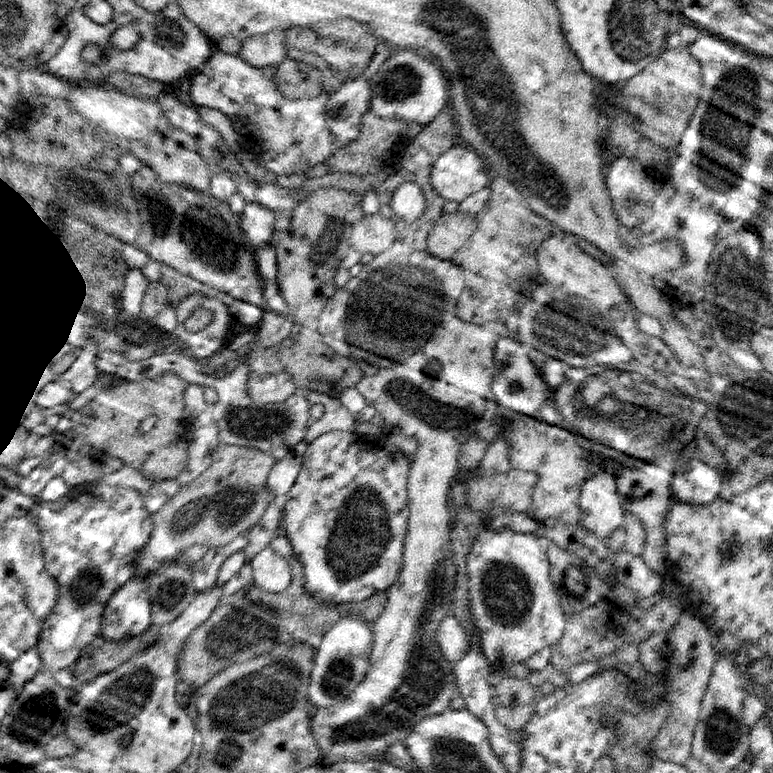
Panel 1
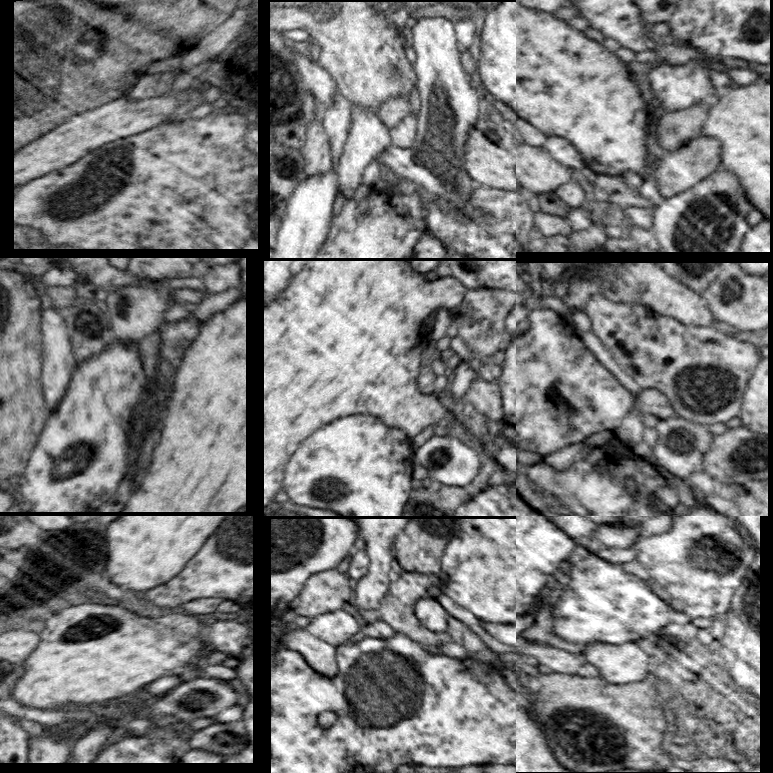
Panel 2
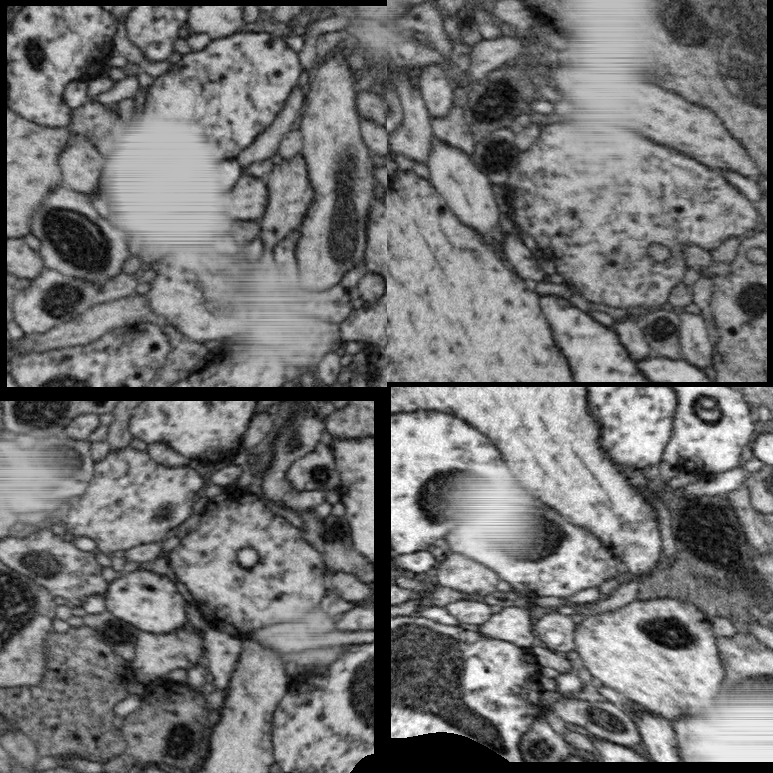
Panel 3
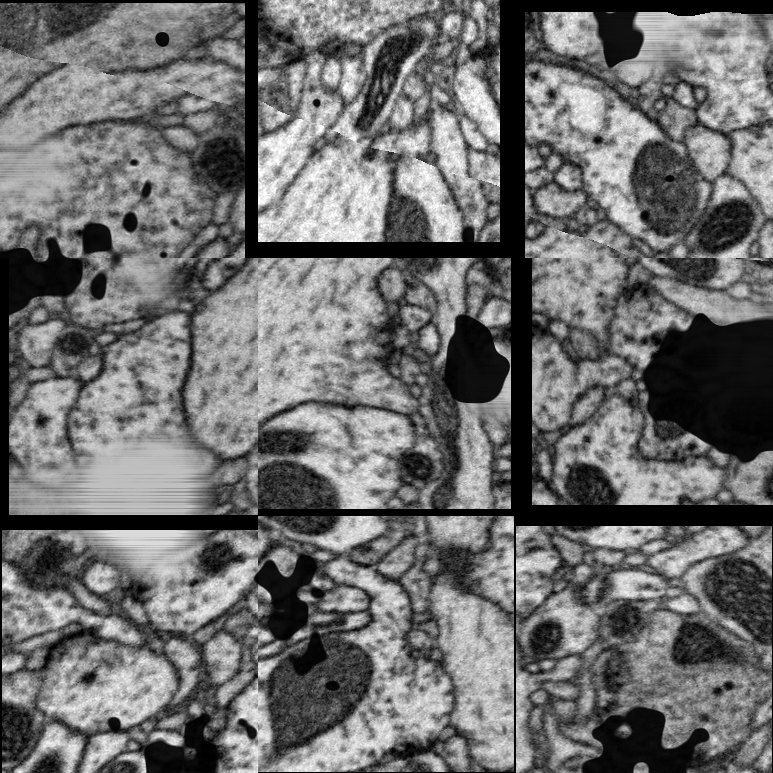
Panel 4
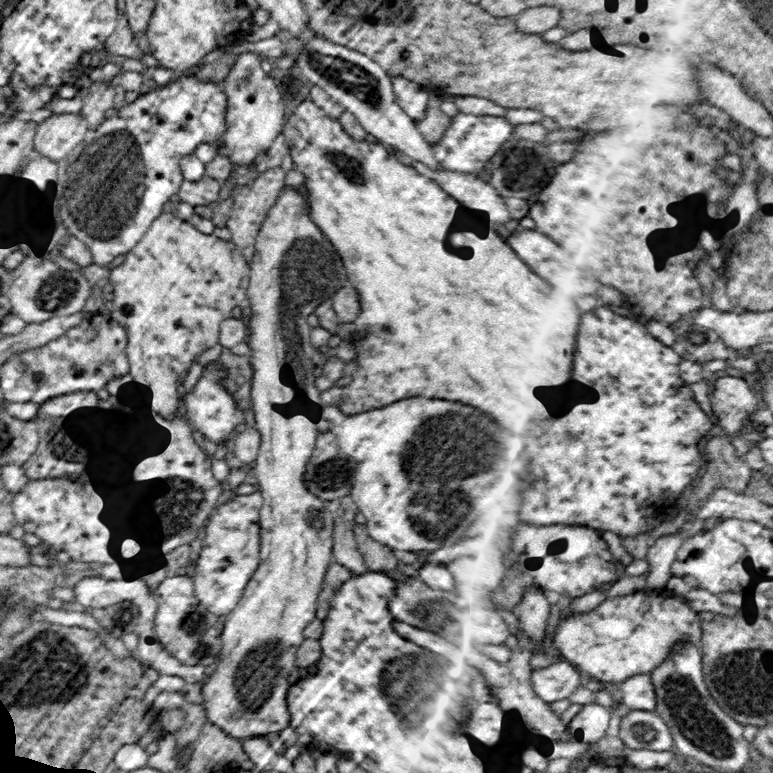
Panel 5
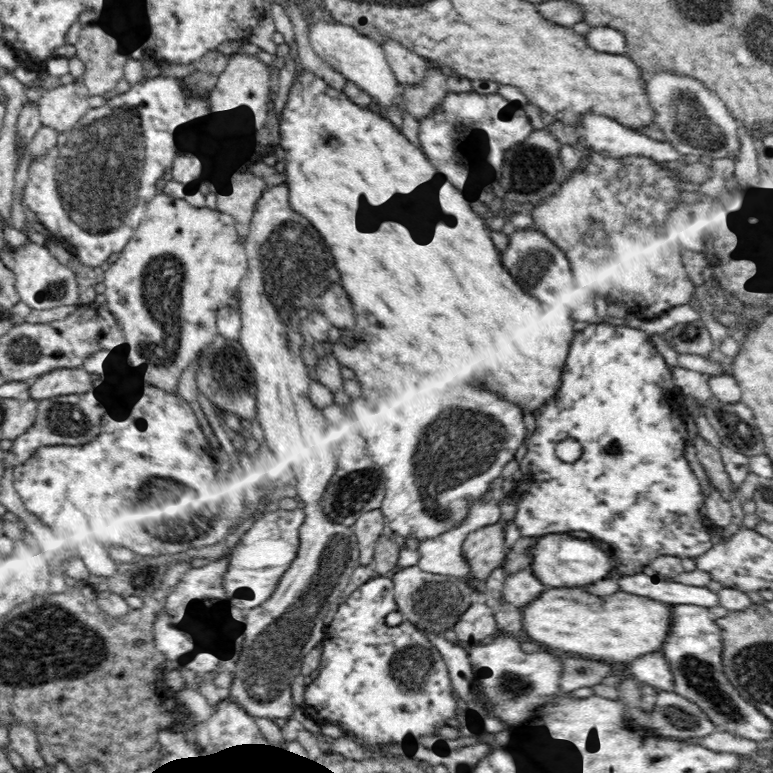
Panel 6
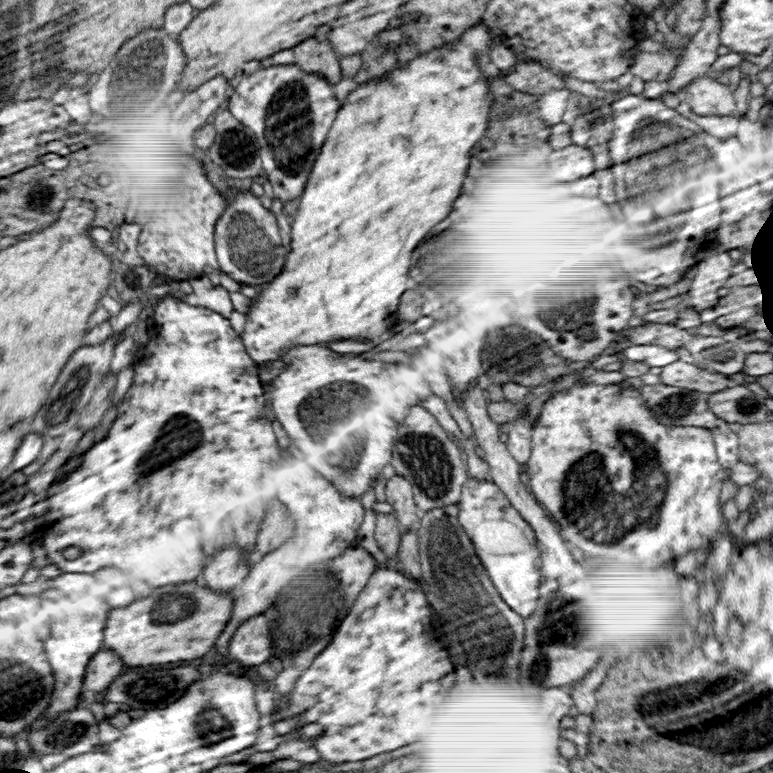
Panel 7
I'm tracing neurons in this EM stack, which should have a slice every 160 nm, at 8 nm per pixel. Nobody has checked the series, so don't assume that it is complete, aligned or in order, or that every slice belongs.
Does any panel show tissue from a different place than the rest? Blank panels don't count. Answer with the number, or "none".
1

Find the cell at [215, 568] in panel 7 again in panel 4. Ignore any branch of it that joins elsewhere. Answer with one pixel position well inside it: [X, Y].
[223, 654]

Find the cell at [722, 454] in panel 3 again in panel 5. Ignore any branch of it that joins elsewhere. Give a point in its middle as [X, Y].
[732, 399]

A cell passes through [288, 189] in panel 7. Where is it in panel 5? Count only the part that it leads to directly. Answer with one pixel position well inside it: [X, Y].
[469, 145]

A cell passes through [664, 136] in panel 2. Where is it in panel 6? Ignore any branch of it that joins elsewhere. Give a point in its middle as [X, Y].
[100, 50]

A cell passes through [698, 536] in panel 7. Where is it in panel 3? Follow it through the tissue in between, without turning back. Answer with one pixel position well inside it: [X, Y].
[129, 504]

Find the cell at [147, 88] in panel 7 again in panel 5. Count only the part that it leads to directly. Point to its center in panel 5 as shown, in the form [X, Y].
[725, 92]

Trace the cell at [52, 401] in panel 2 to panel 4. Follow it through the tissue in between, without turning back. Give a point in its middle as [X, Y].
[34, 342]

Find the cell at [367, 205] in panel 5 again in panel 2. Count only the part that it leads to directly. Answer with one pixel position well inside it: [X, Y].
[345, 337]

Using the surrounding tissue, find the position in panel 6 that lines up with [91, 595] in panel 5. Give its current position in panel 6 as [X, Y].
[98, 563]

